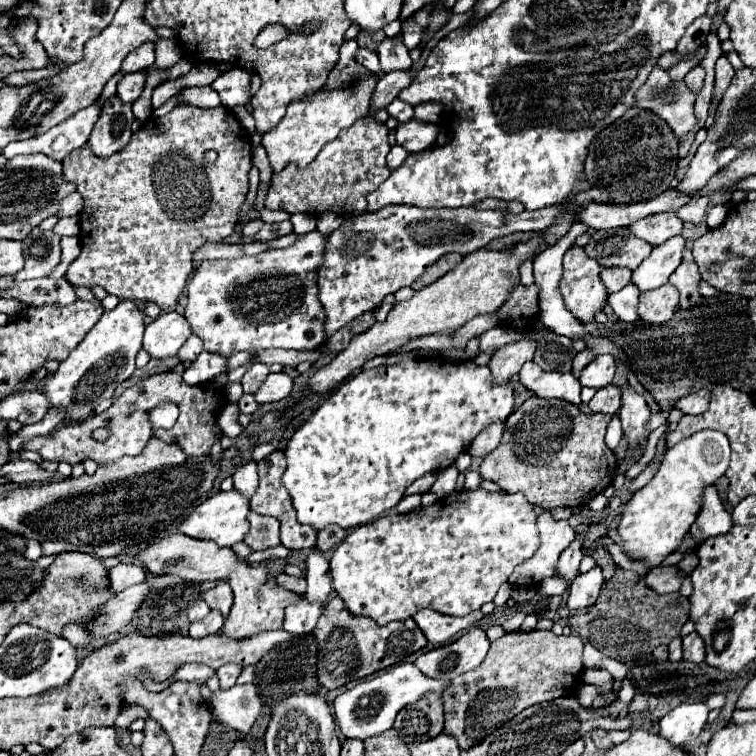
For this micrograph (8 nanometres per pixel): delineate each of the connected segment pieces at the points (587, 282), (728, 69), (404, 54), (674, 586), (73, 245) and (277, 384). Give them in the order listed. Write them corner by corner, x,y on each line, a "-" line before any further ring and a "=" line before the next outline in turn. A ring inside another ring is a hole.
570,247
564,255
564,275
560,293
566,309
584,325
594,323
596,313
608,305
608,291
600,281
600,265
594,263
584,247
=
722,53
722,55
720,55
720,59
716,61
716,89
714,89
716,103
718,103
718,99
722,97
722,91
726,91
726,87
730,85
732,75
734,75
734,69
732,69
730,61
726,59
726,55
=
384,39
378,49
376,49
378,57
380,57
380,67
384,73
390,71
406,71
412,65
412,59
408,55
408,49
404,47
402,41
392,41
392,39
=
656,567
646,573
644,581
648,587
652,587
658,595
666,595
672,591
678,591
682,585
684,575
678,571
678,567
=
62,237
60,247
62,247
62,261
60,261
60,267
52,273
52,277
64,277
68,265
70,265
70,263
78,257
78,253
80,253
80,239
78,239
78,237
=
270,373
254,393
254,399
258,403
274,403
288,397
290,389
292,389
292,379
286,373

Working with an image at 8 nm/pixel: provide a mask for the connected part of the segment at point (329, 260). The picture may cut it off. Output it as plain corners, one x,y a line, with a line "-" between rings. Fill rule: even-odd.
386,205
378,211
346,219
340,229
330,233
324,265
318,269
320,301
326,311
326,335
334,335
364,311
374,311
388,293
410,287
442,255
450,251
468,255
482,249
488,241
514,231
546,231
554,221
564,217
564,211
562,205
522,211
520,215
508,209
418,209
410,205

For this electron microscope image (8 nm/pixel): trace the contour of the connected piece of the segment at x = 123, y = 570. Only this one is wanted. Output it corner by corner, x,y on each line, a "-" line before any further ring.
120,563
120,565
110,569
108,577
110,577
110,587
118,593
118,591
122,591
122,589
126,589
130,585
142,583
146,579
146,569
140,567
140,565

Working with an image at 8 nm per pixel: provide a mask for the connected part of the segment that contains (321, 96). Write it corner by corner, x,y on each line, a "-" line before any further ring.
366,79
366,83
358,83
354,91
316,91
314,97
290,103
282,121
268,133
262,135
262,145
268,153
270,165
274,173
280,173
286,165
296,165
298,169
308,167
322,151
322,147
334,141
340,129
350,127
356,119
366,115
366,107
370,105
370,91
374,91
374,79

